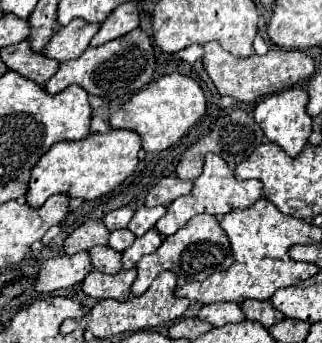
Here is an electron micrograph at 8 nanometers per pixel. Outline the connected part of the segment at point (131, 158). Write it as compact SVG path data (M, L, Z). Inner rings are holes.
M110 128L102 134L88 134L76 142L58 142L52 146L32 168L32 178L28 182L26 202L34 208L42 206L54 194L70 194L72 198L94 200L118 184L122 184L138 166L138 152L142 150L142 138L134 130Z

